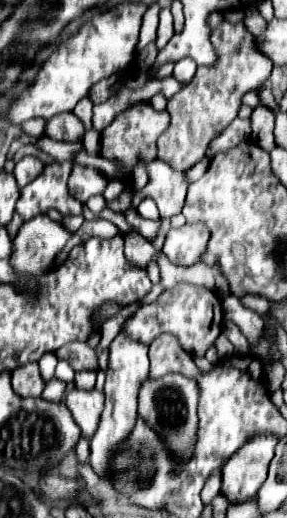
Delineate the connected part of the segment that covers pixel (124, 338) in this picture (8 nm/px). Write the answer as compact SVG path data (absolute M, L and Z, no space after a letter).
M124 330L112 340L110 344L110 356L108 356L108 370L106 370L106 384L104 384L104 396L106 396L106 402L104 402L104 412L100 416L100 424L98 424L98 430L94 432L94 436L90 438L90 464L94 466L96 474L102 478L102 480L110 480L110 458L116 450L116 446L120 446L124 442L124 438L128 438L130 430L134 428L134 422L136 422L136 398L138 398L138 390L142 386L142 382L148 378L148 346L142 344L142 342L136 342L132 340Z

